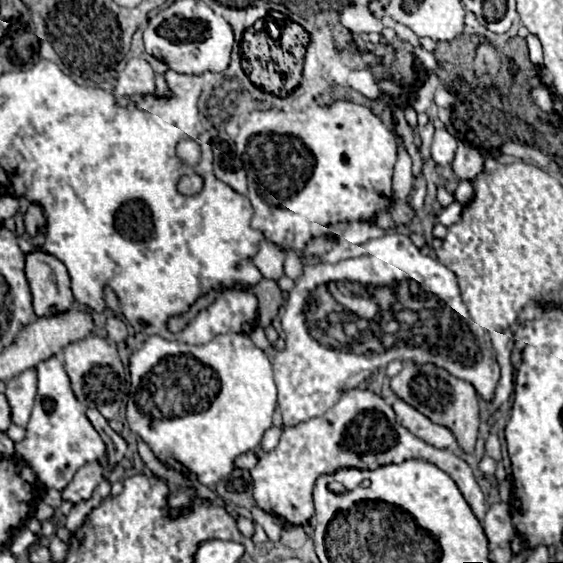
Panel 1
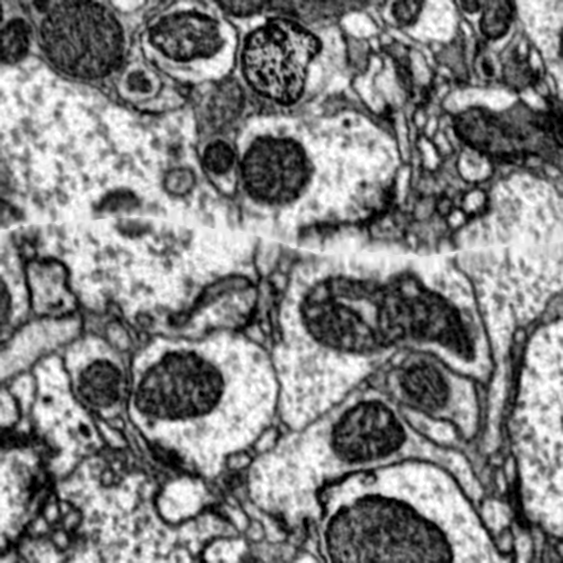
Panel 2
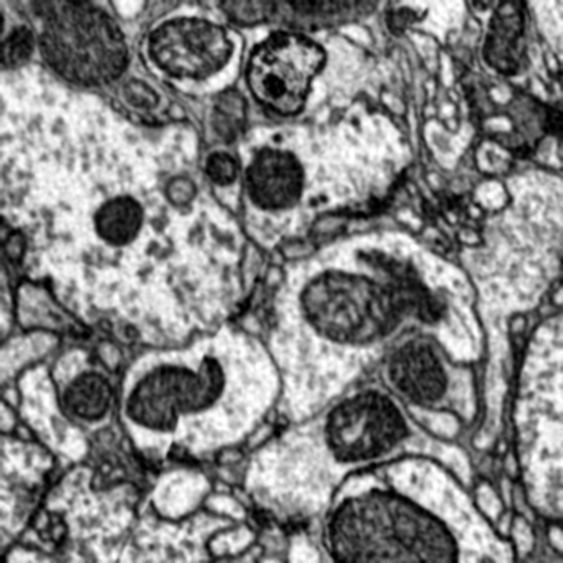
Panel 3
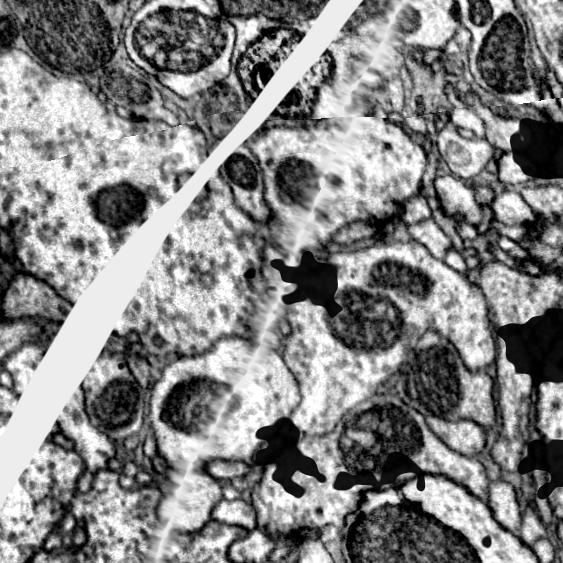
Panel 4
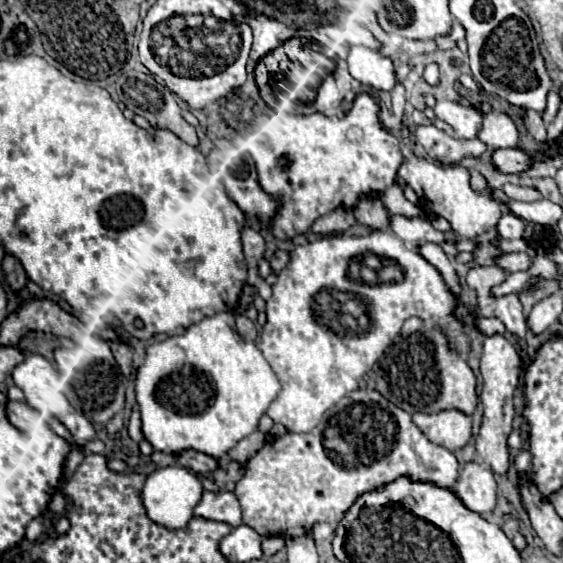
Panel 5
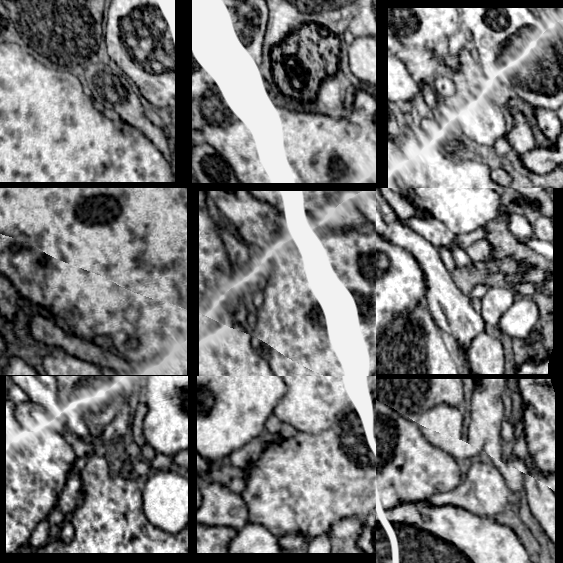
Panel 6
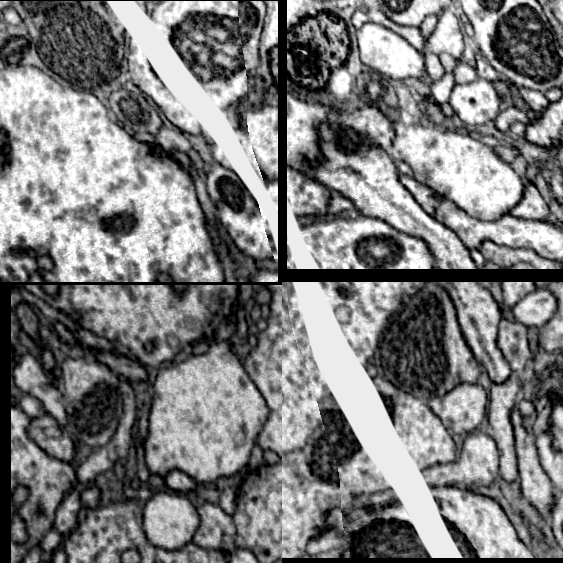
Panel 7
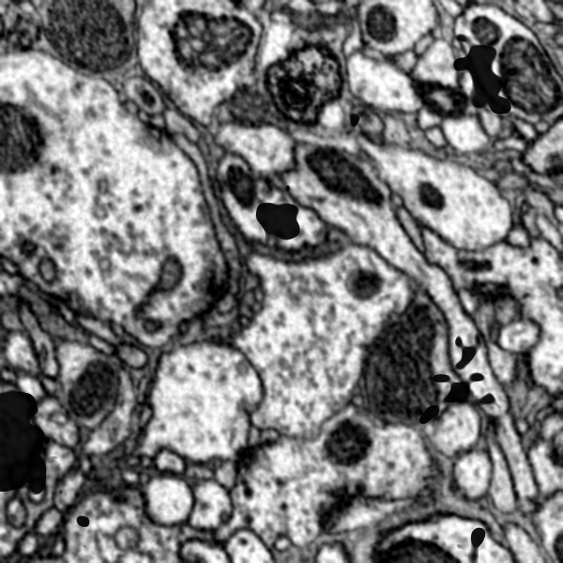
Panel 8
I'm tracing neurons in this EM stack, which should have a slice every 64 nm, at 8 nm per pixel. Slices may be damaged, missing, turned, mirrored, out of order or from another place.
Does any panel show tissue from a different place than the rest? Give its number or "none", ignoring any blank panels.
none

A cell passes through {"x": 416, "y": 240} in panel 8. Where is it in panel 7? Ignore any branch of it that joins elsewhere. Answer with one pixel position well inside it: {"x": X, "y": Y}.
{"x": 428, "y": 201}

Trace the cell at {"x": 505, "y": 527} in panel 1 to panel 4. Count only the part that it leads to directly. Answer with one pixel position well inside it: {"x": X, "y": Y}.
{"x": 502, "y": 497}

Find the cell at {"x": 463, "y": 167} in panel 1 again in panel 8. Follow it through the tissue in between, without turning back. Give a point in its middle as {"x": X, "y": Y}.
{"x": 558, "y": 150}

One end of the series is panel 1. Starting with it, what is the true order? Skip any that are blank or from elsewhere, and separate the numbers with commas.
1, 2, 3, 4, 5, 6, 7, 8

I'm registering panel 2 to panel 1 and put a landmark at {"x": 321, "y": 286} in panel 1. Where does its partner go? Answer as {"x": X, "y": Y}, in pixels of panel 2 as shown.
{"x": 320, "y": 282}

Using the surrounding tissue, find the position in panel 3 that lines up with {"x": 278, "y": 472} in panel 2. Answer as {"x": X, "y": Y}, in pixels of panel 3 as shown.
{"x": 277, "y": 463}

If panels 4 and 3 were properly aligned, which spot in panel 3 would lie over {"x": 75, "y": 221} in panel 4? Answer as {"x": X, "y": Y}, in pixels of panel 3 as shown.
{"x": 80, "y": 236}

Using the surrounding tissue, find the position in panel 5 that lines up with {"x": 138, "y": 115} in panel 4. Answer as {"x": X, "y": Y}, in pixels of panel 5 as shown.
{"x": 153, "y": 120}

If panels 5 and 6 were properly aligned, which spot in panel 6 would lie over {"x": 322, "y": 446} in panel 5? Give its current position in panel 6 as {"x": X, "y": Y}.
{"x": 338, "y": 443}

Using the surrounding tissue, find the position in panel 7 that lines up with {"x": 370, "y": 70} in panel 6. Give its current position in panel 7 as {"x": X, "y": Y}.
{"x": 378, "y": 54}

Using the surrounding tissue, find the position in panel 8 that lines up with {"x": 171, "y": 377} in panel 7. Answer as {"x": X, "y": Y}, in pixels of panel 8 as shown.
{"x": 167, "y": 359}

